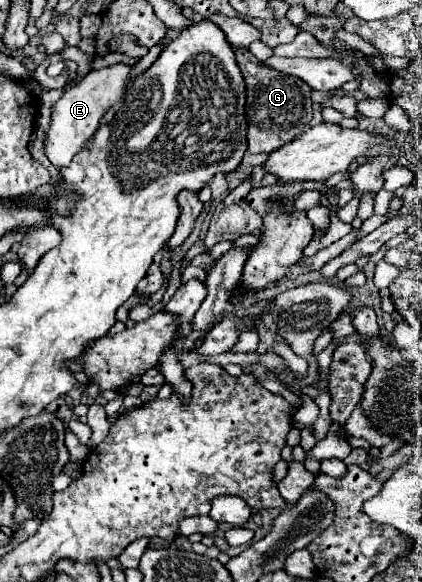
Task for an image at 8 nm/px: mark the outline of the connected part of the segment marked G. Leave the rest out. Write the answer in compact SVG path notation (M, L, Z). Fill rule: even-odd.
M234 48L236 62L244 74L248 100L246 100L246 118L248 118L248 150L252 154L270 154L272 150L288 144L296 136L308 130L312 120L312 100L310 86L302 80L266 68L254 54L246 48Z

